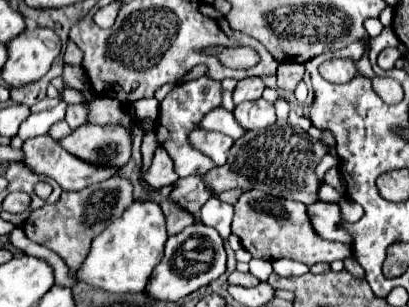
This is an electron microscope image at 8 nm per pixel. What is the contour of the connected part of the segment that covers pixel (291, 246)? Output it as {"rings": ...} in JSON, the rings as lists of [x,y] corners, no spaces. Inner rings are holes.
{"rings":[[[247,190],[237,200],[235,216],[231,230],[241,238],[241,244],[245,250],[251,252],[253,258],[261,260],[279,260],[279,258],[291,258],[299,260],[307,266],[317,262],[333,262],[333,260],[345,260],[351,256],[351,246],[345,246],[341,242],[325,242],[313,234],[313,228],[309,226],[305,204],[287,200],[287,198],[273,198],[261,190]]]}

